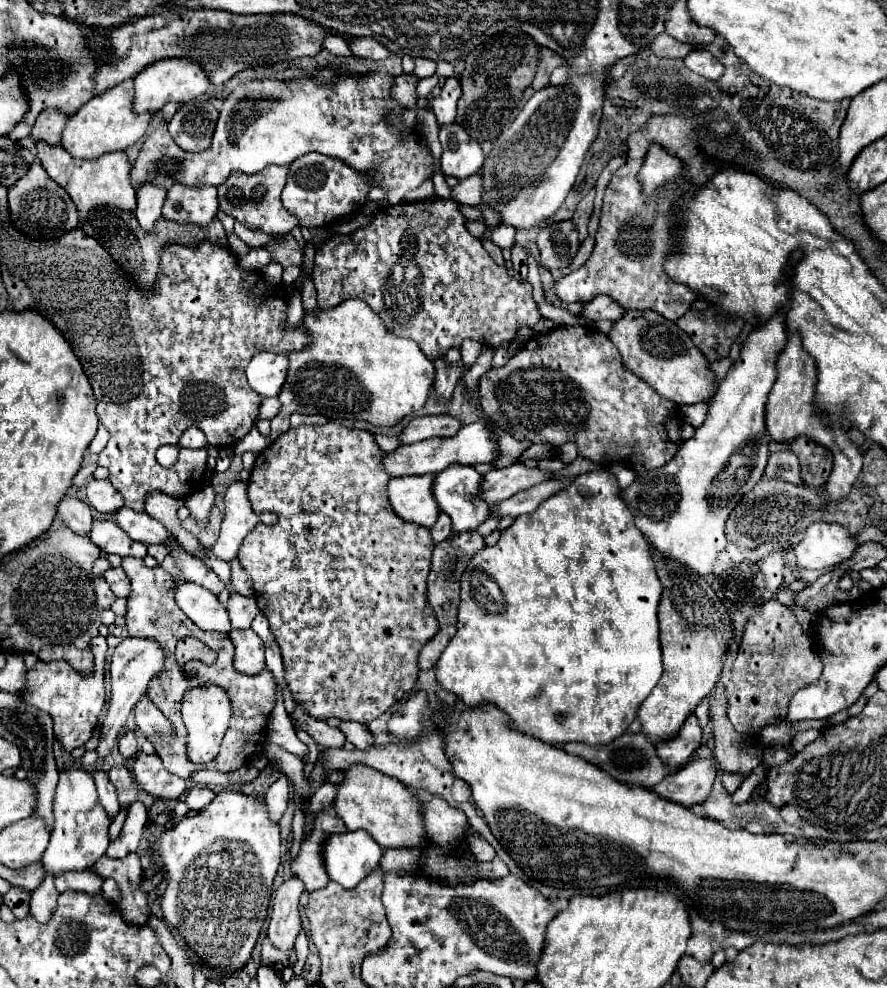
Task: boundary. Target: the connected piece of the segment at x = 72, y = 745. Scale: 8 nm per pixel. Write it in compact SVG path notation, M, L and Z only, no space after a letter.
M95 636L89 642L89 648L93 652L93 662L95 662L93 672L89 676L81 676L65 660L55 660L49 664L37 662L37 666L27 672L29 694L25 694L23 700L53 716L55 738L61 742L63 750L67 750L67 752L71 752L71 750L79 748L83 742L87 742L87 738L93 734L93 730L97 726L99 714L105 704L103 664L105 664L105 654L107 654L107 640L103 636Z

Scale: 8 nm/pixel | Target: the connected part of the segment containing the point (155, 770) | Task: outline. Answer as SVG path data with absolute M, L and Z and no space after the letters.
M141 754L133 762L131 772L137 786L159 800L177 800L189 790L189 784L183 778L167 772L155 754L153 756Z

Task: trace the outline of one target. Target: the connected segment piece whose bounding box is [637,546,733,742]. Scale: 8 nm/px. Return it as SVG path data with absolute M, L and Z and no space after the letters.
M653 546L651 550L655 572L663 584L657 610L663 676L641 704L637 718L643 724L643 734L647 734L653 742L659 742L675 736L683 722L691 716L691 710L695 710L701 698L709 696L719 682L723 664L729 656L725 646L731 642L733 624L721 600L715 596L711 586L695 574L695 570L687 570L687 566L679 566L679 562L659 558L659 552Z

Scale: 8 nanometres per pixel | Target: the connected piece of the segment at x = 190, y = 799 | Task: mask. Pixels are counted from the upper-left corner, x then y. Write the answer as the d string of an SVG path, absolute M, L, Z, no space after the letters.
M195 786L195 788L191 788L191 790L185 794L187 806L189 806L191 810L195 810L195 812L203 810L203 806L207 806L213 798L215 798L215 792L213 792L211 788L207 788L207 786L203 786L203 788Z

